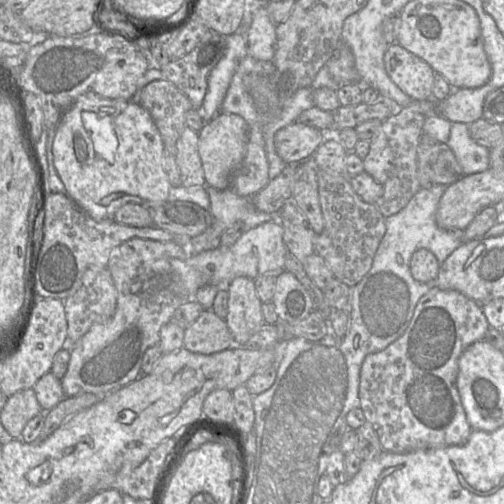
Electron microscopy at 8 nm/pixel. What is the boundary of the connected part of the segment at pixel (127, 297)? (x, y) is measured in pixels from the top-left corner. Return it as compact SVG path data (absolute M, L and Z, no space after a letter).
M131 238L112 251L107 268L117 289L116 310L108 320L94 323L74 343L67 371L61 379L65 397L74 397L87 392L109 394L140 377L145 351L149 347L159 344L161 327L172 320L176 309L187 300L177 294L177 279L171 266L171 259L185 260L186 258L184 249L174 241L159 242L150 239Z

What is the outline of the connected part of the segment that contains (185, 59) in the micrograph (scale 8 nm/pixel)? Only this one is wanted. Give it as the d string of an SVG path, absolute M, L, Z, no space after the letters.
M208 31L184 56L159 67L163 79L173 83L198 110L207 89L207 77L225 53L225 36Z

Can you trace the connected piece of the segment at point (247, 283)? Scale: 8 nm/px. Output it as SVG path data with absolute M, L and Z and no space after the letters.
M246 276L234 278L228 284L228 310L225 321L233 343L247 346L253 333L264 323L262 301L257 295L254 279Z

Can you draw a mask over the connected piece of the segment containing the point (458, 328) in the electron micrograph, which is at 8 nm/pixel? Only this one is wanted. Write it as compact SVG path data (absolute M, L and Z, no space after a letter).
M434 287L425 295L423 295L418 301L411 322L404 334L385 349L376 353L368 354L365 357L360 371L360 408L364 413L366 421L369 422L376 431L381 446L385 452L403 454L440 447L459 446L465 444L468 441L473 432L473 429L468 423L457 389L457 376L459 371L458 363L460 356L466 348L477 341L484 340L488 328L489 323L483 312L481 304L469 299L458 291L441 290L438 287Z

